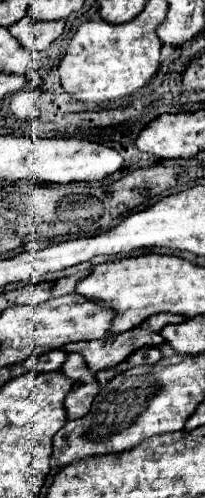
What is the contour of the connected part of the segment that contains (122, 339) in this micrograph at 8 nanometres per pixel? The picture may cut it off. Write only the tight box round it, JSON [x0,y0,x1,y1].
[62,322,162,374]

